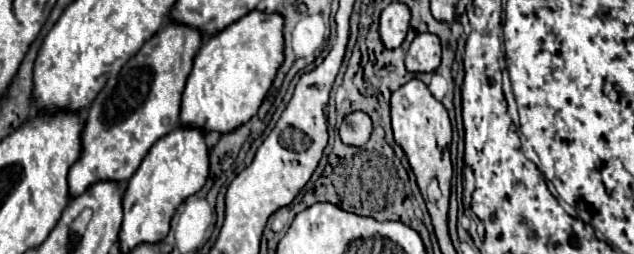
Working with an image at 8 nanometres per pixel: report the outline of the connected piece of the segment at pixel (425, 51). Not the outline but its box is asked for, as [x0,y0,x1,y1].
[406,33,440,73]

